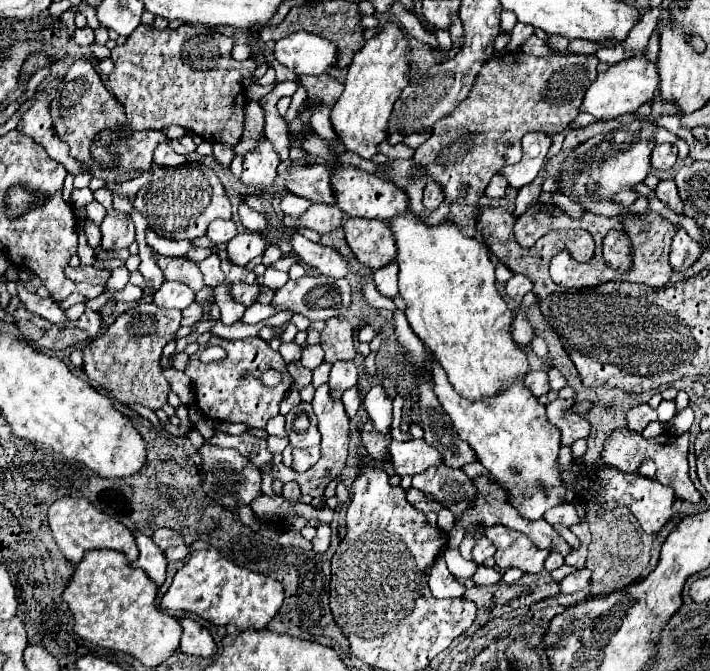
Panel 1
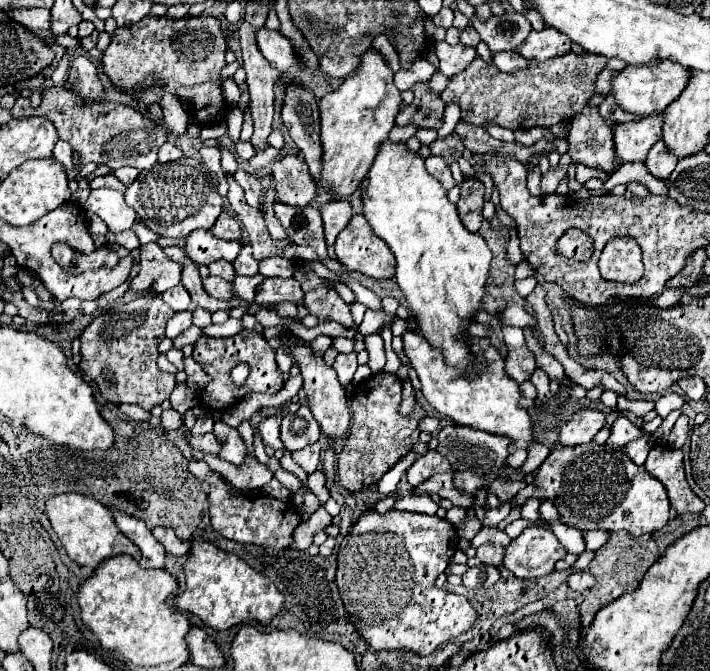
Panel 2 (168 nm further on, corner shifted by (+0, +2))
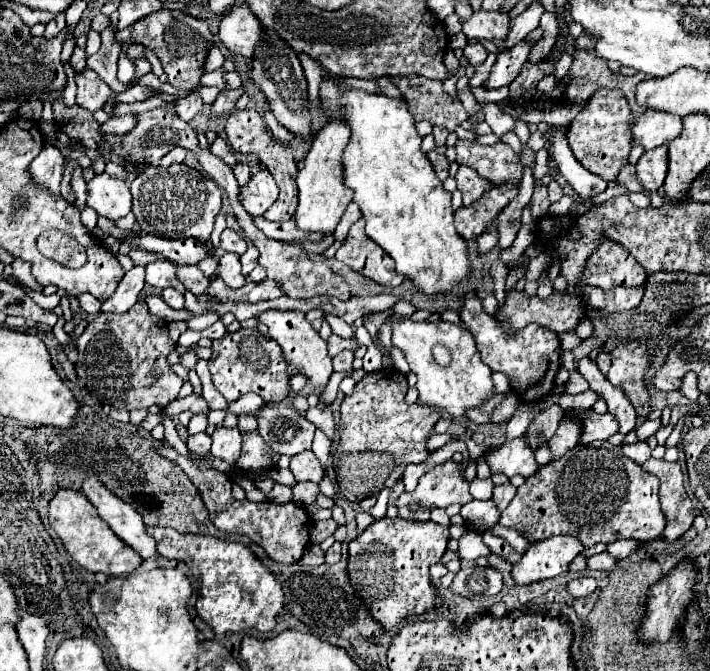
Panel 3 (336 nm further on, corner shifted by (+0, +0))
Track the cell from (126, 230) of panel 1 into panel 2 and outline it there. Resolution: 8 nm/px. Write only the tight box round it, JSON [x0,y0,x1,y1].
[85,190,135,234]

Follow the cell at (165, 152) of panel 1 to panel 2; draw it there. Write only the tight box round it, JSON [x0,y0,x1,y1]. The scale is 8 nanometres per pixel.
[159,140,183,162]

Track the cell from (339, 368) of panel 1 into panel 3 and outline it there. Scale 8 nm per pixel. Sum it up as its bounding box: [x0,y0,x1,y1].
[333,350,353,374]

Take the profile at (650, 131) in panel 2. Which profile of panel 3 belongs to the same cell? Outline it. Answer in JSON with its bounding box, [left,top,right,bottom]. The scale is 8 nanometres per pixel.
[631,110,683,150]

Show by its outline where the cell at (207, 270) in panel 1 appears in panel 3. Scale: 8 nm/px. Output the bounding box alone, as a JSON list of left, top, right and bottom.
[219,252,247,288]

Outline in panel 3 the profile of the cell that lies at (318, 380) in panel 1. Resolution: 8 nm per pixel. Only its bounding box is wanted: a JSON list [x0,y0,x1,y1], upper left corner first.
[327,334,357,356]

